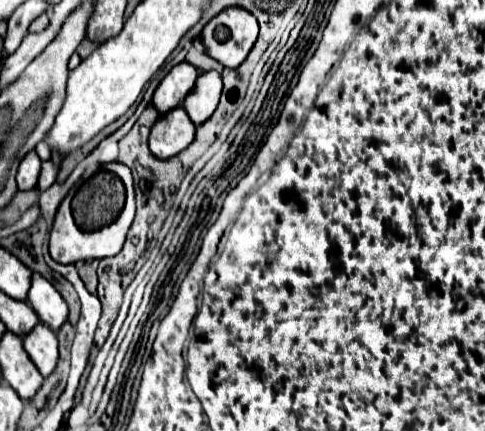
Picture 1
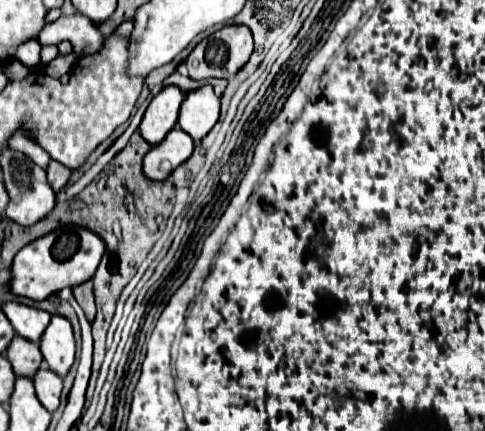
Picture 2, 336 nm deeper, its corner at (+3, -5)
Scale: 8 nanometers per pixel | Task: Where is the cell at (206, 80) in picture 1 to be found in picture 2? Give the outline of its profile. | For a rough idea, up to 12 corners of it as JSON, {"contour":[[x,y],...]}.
{"contour":[[212,85],[186,93],[178,127],[200,141],[220,117]]}

